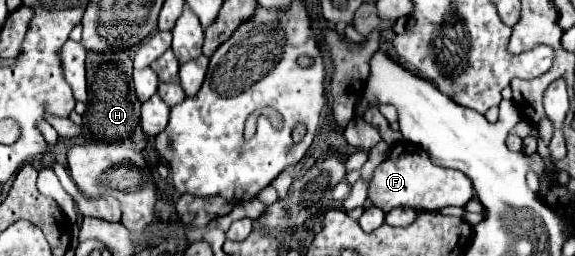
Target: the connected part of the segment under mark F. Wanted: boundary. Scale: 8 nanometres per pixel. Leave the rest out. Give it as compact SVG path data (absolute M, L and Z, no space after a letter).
M399 142L391 146L387 158L375 168L375 176L369 186L369 200L385 212L397 206L411 206L423 212L439 212L445 206L465 206L471 198L473 184L463 172L435 166L427 152L411 142Z

